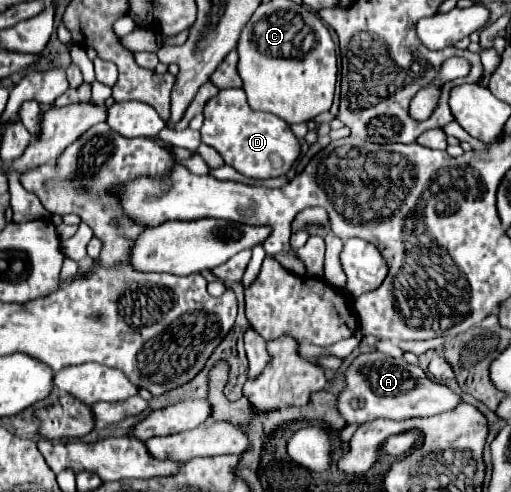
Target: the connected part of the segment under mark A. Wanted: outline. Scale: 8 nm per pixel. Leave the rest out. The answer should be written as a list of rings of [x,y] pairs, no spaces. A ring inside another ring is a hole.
[[[381,352],[357,356],[345,374],[345,380],[347,386],[337,396],[337,408],[347,424],[365,424],[375,418],[407,420],[415,416],[433,416],[449,412],[463,402],[451,388],[433,382],[423,368],[411,366],[405,360],[389,358]]]

